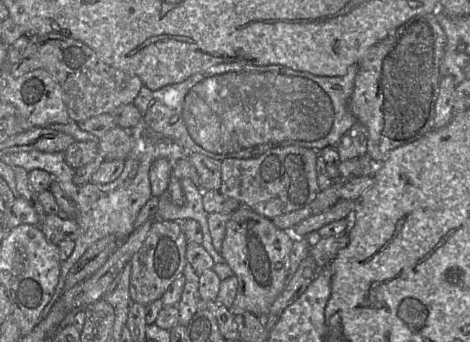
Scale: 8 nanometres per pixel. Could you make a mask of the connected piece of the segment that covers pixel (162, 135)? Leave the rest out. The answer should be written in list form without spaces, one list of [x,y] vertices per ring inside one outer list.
[[[220,63],[211,66],[203,72],[194,74],[180,83],[167,85],[156,91],[151,91],[143,85],[137,97],[133,101],[134,106],[140,112],[140,121],[135,127],[130,130],[131,137],[133,139],[133,146],[128,157],[125,159],[125,165],[122,173],[116,180],[108,184],[102,184],[101,187],[99,187],[98,184],[90,182],[84,185],[78,185],[79,187],[76,193],[76,201],[80,207],[81,216],[78,217],[77,210],[75,218],[81,224],[83,233],[82,235],[79,235],[79,237],[75,240],[75,247],[70,257],[61,262],[63,263],[62,265],[60,264],[60,278],[56,286],[54,295],[51,299],[51,303],[55,303],[58,298],[60,298],[64,291],[65,280],[69,273],[68,271],[70,271],[74,264],[84,255],[84,253],[92,244],[104,238],[105,236],[113,235],[117,239],[118,245],[120,245],[125,242],[127,237],[134,231],[134,223],[138,214],[145,206],[145,204],[150,200],[150,198],[153,197],[151,192],[149,171],[152,163],[155,160],[165,158],[169,160],[173,165],[175,161],[179,159],[187,159],[191,154],[202,154],[222,162],[226,158],[254,158],[263,154],[268,149],[276,146],[296,145],[300,147],[314,149],[316,151],[319,151],[319,153],[325,147],[336,148],[343,135],[357,122],[356,118],[350,112],[348,107],[348,102],[354,89],[354,81],[357,71],[358,64],[355,64],[350,66],[347,73],[343,76],[317,76],[306,71],[297,71],[288,68],[287,66],[277,64],[257,66],[246,63]]]

